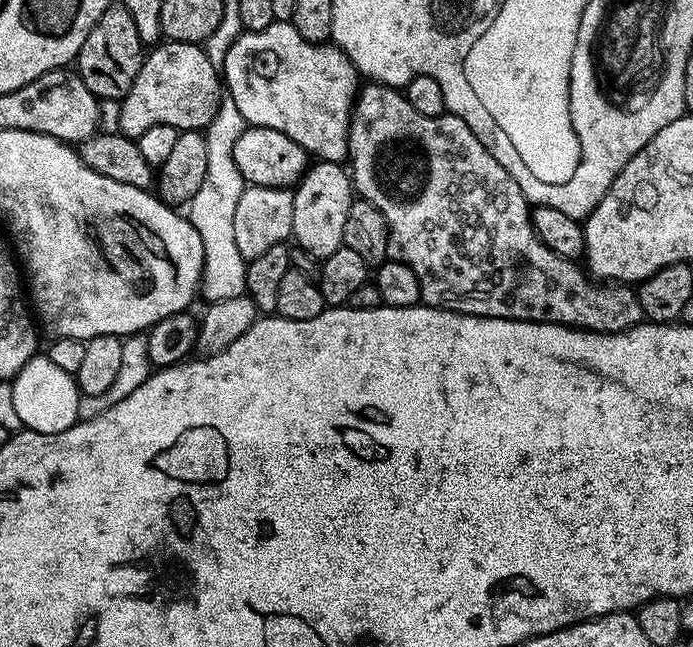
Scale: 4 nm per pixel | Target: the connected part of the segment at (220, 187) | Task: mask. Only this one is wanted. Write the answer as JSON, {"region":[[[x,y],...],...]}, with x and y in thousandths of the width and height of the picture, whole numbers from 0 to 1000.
{"region":[[[319,153],[315,176],[302,189],[294,212],[297,213],[297,275],[277,308],[268,317],[273,343],[286,355],[291,368],[294,388],[294,416],[289,425],[287,456],[296,457],[300,470],[320,467],[329,457],[343,461],[354,456],[349,437],[349,400],[343,393],[343,379],[338,376],[338,323],[343,320],[343,306],[355,287],[343,255],[338,250],[338,219],[343,219],[355,193],[343,164],[332,153]]]}

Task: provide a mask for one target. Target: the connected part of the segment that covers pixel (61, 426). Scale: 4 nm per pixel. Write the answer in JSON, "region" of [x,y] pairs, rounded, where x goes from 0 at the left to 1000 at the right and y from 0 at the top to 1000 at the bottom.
{"region":[[[53,547],[27,573],[16,589],[19,597],[20,631],[36,663],[52,669],[88,669],[113,649],[113,624],[118,614],[105,577],[85,570],[66,547]]]}

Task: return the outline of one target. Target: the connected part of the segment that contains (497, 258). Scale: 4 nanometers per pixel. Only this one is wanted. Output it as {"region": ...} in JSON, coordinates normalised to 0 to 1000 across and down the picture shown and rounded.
{"region":[[[531,127],[515,141],[514,158],[508,164],[508,187],[502,192],[502,240],[499,243],[501,252],[508,252],[505,258],[505,270],[508,274],[508,287],[512,301],[521,309],[532,309],[545,326],[551,331],[551,337],[560,351],[560,396],[569,402],[579,402],[586,411],[592,411],[592,417],[597,417],[597,423],[603,423],[603,436],[606,437],[606,462],[616,474],[620,476],[642,476],[651,482],[671,482],[680,488],[711,488],[713,491],[730,491],[732,495],[775,495],[778,501],[814,501],[820,507],[844,507],[847,513],[903,513],[908,507],[913,507],[916,501],[925,499],[931,493],[929,481],[924,471],[924,461],[919,447],[912,442],[902,442],[887,436],[861,436],[851,430],[850,422],[833,403],[818,402],[805,393],[799,393],[799,386],[794,380],[788,380],[776,368],[776,362],[768,348],[768,337],[765,332],[765,312],[753,300],[753,294],[747,287],[747,281],[742,281],[742,275],[726,260],[716,246],[707,238],[707,232],[701,232],[697,219],[687,212],[684,201],[678,201],[678,195],[672,195],[672,189],[667,189],[667,182],[651,176],[638,179],[616,179],[615,176],[603,176],[603,170],[597,170],[597,164],[592,164],[587,147],[582,141],[573,139],[561,133],[561,130],[544,130],[541,127]]]}

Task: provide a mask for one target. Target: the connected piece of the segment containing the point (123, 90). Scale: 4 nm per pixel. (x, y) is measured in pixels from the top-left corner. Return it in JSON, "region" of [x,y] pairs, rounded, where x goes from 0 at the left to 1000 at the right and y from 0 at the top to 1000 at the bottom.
{"region":[[[167,3],[150,17],[147,28],[141,28],[130,53],[124,53],[124,65],[118,65],[118,77],[110,87],[107,105],[140,151],[172,158],[179,153],[188,133],[193,133],[193,121],[199,121],[209,85],[211,70],[199,59],[199,40],[193,40],[193,28],[188,28],[177,5]]]}

